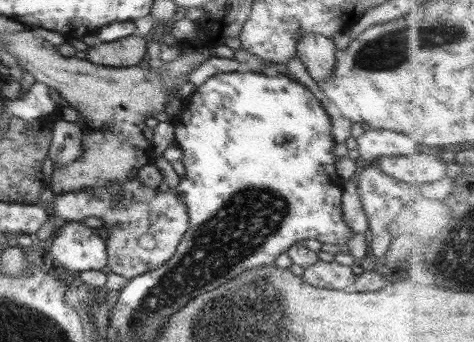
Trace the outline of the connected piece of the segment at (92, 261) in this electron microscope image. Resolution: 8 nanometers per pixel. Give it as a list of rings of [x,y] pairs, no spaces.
[[[67,221],[52,236],[49,252],[59,264],[59,271],[68,275],[78,272],[100,270],[106,264],[106,241],[94,228],[86,227],[81,221]]]

